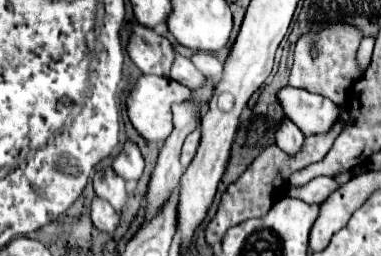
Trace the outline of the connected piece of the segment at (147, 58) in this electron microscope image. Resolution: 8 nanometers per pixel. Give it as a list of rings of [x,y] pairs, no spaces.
[[[133,23],[131,37],[127,43],[127,53],[143,73],[169,77],[175,51],[171,43],[165,37],[161,37],[155,29]]]

